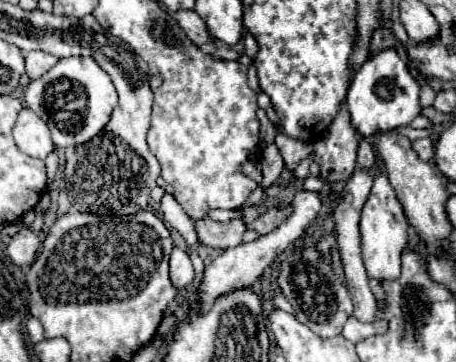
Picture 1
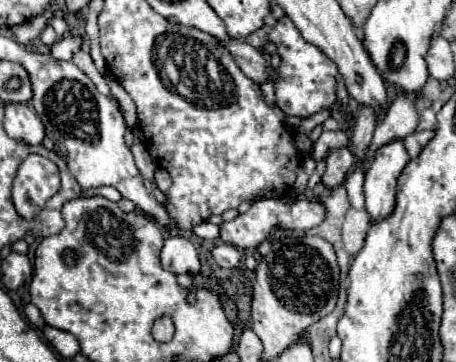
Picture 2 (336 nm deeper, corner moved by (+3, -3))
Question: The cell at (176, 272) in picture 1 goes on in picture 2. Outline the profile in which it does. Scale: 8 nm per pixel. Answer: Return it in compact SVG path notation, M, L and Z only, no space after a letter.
M167 237L161 249L161 265L171 273L199 273L199 255L185 237Z

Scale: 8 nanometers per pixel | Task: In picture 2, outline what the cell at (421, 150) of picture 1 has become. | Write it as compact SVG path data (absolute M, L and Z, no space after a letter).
M417 131L417 133L411 133L409 137L405 137L403 143L405 143L409 155L415 159L431 139L433 139L433 131Z

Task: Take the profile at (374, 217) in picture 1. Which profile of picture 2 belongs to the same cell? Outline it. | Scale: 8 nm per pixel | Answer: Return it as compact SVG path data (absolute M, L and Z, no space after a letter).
M401 139L377 149L371 167L365 173L365 207L371 219L391 215L395 207L397 177L409 163L409 153Z

